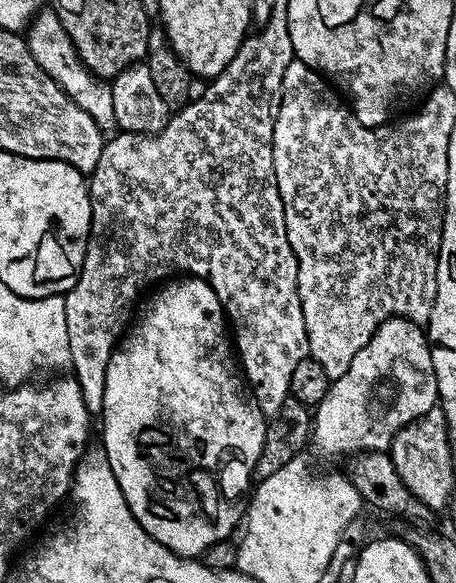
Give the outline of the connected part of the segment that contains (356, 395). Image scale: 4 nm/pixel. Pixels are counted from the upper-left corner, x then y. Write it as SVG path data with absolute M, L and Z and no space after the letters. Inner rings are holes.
M403 315L386 319L370 335L370 343L350 359L346 375L329 384L326 395L314 407L314 424L310 434L311 448L316 448L324 457L351 458L357 453L382 453L391 450L394 435L412 421L425 417L437 408L436 376L432 362L432 347L425 330L416 326L415 320Z

